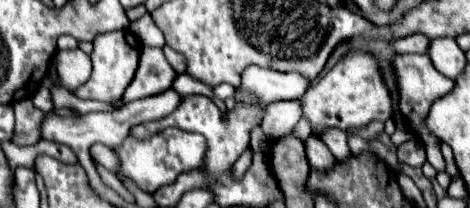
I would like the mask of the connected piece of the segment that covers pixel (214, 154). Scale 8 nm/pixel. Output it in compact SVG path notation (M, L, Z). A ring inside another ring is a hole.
M237 92L235 110L227 110L225 116L221 116L221 110L209 98L189 96L189 98L183 98L181 106L173 114L169 114L161 120L151 120L151 122L145 122L145 124L131 128L131 136L149 138L159 130L165 130L167 126L177 126L177 128L187 130L187 132L199 132L207 138L207 146L209 146L209 150L207 150L207 172L211 178L217 178L227 168L231 168L235 164L235 160L247 150L249 134L253 128L257 128L261 124L261 116L263 116L263 110L261 110L259 98L251 96L247 92Z

